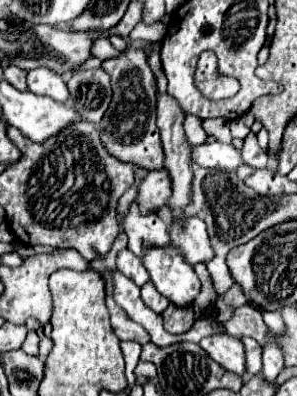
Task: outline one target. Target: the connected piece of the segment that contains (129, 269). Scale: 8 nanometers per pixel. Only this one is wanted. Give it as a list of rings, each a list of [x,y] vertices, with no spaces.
[[[125,249],[117,255],[117,271],[121,271],[125,277],[129,277],[137,287],[143,287],[147,281],[151,281],[141,259],[135,257],[129,249]]]

